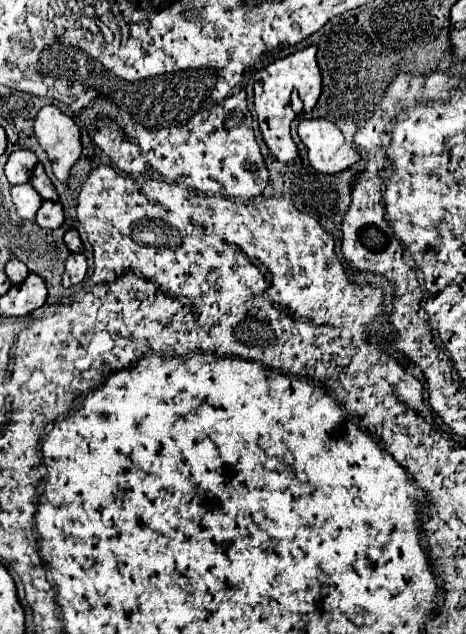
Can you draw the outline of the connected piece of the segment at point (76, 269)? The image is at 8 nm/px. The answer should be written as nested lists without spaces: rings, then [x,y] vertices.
[[[70,253],[70,257],[66,259],[66,271],[62,275],[62,285],[72,287],[80,283],[84,275],[86,275],[86,257],[82,253]]]

